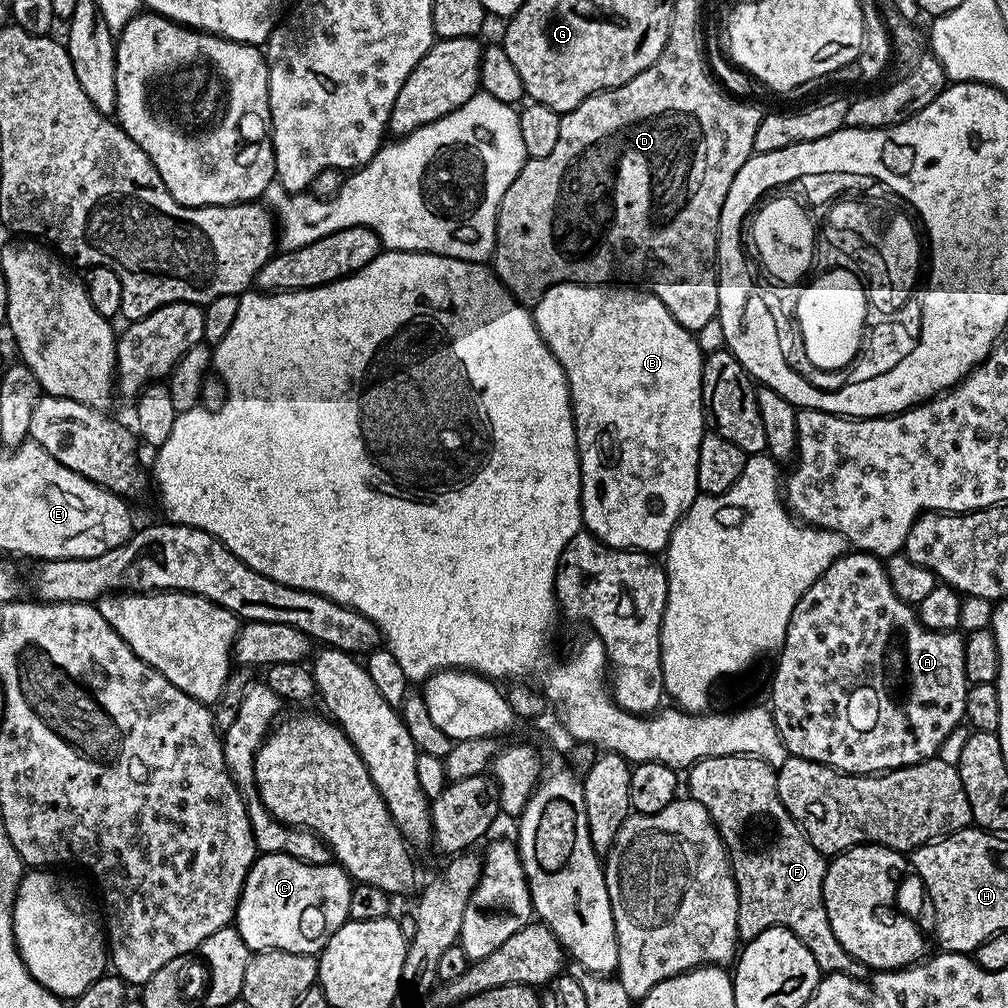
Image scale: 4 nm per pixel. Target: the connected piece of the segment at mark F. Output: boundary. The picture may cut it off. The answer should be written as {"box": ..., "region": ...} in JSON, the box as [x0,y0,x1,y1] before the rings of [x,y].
{"box":[686,756,868,980],"region":[[[719,756],[702,758],[687,769],[686,776],[687,795],[706,806],[720,832],[720,841],[728,852],[728,863],[732,865],[732,877],[738,890],[740,940],[753,940],[755,936],[762,934],[764,928],[789,928],[806,946],[806,950],[814,954],[814,962],[818,962],[821,973],[837,972],[855,980],[868,979],[868,967],[846,954],[846,950],[842,950],[842,942],[838,942],[838,938],[834,938],[834,930],[830,930],[830,918],[824,905],[826,857],[808,841],[808,835],[800,829],[786,806],[782,806],[782,798],[778,798],[776,769],[758,756]]]}

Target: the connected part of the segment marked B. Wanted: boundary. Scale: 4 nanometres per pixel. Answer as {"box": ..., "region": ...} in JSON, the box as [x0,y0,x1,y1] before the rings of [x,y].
{"box":[531,284,706,554],"region":[[[555,284],[542,294],[542,298],[531,309],[532,320],[536,324],[536,329],[541,338],[546,342],[546,346],[554,354],[554,358],[562,366],[562,370],[568,379],[568,389],[572,392],[572,417],[576,423],[576,445],[580,455],[580,519],[583,527],[591,532],[597,540],[607,544],[609,548],[622,548],[633,552],[646,552],[649,554],[663,553],[668,547],[668,540],[672,537],[672,531],[676,528],[677,522],[686,514],[686,510],[696,501],[698,495],[698,446],[702,442],[706,431],[706,417],[704,414],[704,399],[702,398],[702,374],[704,373],[705,353],[701,352],[695,335],[688,332],[677,322],[674,314],[666,310],[666,306],[660,299],[652,295],[647,290],[641,290],[636,286],[605,286],[603,284]]]}

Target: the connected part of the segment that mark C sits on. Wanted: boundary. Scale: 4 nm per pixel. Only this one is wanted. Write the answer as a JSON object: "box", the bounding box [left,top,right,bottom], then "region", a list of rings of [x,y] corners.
{"box":[234,852,353,956],"region":[[[265,852],[257,855],[248,877],[244,879],[244,888],[240,891],[240,901],[236,904],[234,926],[242,934],[249,953],[268,952],[272,948],[287,952],[301,952],[307,956],[319,954],[326,942],[348,921],[350,894],[353,879],[340,867],[339,863],[307,864],[305,860],[294,858],[290,854]]]}

